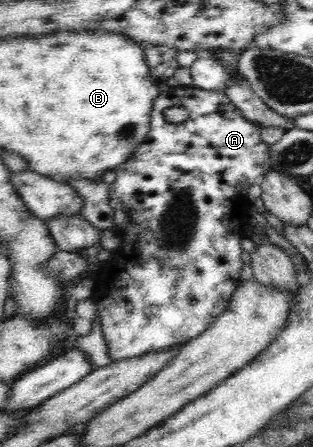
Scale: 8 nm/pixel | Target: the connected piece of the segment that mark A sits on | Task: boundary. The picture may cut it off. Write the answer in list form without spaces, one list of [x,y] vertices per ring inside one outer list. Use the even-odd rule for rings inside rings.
[[[179,85],[165,88],[155,98],[150,111],[147,135],[120,166],[116,165],[114,169],[115,180],[109,184],[108,204],[113,214],[111,230],[120,239],[120,245],[112,251],[108,260],[104,262],[102,269],[95,274],[95,292],[92,299],[95,302],[98,324],[101,326],[101,336],[105,336],[107,349],[114,360],[113,363],[121,359],[131,359],[131,357],[137,357],[137,355],[147,355],[148,351],[154,349],[171,347],[173,344],[185,344],[190,339],[203,333],[214,322],[214,319],[217,319],[217,316],[226,310],[235,289],[243,282],[241,270],[244,263],[241,255],[243,255],[244,250],[241,248],[241,241],[245,237],[245,231],[250,227],[246,221],[245,211],[239,209],[239,207],[247,206],[247,191],[253,183],[256,183],[262,177],[270,157],[271,146],[261,138],[262,128],[259,122],[245,119],[237,106],[219,90],[209,91],[195,86]],[[175,104],[183,104],[189,109],[189,117],[181,125],[171,125],[162,116],[164,109]]]

